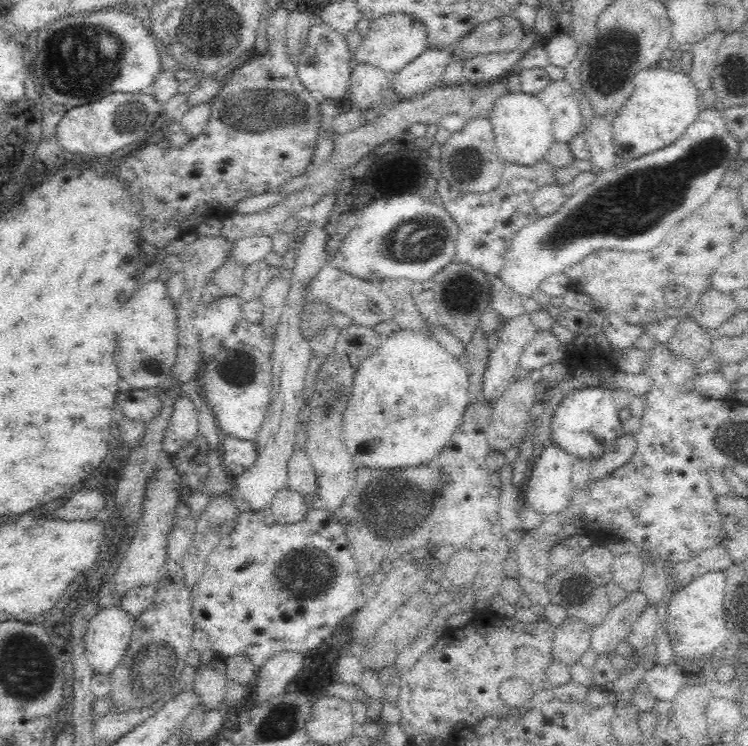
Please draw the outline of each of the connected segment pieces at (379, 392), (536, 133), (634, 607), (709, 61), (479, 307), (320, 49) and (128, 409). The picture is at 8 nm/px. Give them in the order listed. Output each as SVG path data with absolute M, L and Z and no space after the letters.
M399 329L398 331L383 335L382 342L380 346L372 352L372 356L369 356L358 366L356 374L353 378L354 392L352 392L352 398L350 402L347 402L346 405L346 414L342 420L343 425L343 435L345 440L345 446L347 447L347 452L355 459L356 465L358 465L358 460L368 466L368 468L410 468L410 466L422 466L422 464L428 464L432 458L436 458L444 446L450 442L454 430L462 424L462 414L470 402L468 398L468 372L464 366L458 364L458 360L451 354L444 350L442 345L438 344L436 340L424 336L425 332L420 332L418 330L403 330Z
M521 92L502 96L494 102L494 108L488 114L495 134L495 147L498 156L508 163L534 166L544 159L548 148L556 142L550 112L540 104L537 95Z
M637 589L616 603L608 612L604 622L595 624L590 640L590 648L598 655L608 656L621 640L630 638L638 616L648 607L646 594Z
M718 28L700 42L692 45L692 70L688 76L694 80L700 94L712 86L716 52L718 52L718 48L726 35L726 31Z
M453 260L432 278L424 282L414 282L412 296L421 316L429 325L450 332L465 345L473 339L481 314L490 307L489 278L490 275L483 270Z
M316 21L308 32L308 42L295 62L302 85L310 92L321 92L328 101L341 102L349 94L353 54L348 49L344 35L326 23Z
M122 388L116 404L122 416L146 424L158 416L161 400L158 396L149 394L147 389Z

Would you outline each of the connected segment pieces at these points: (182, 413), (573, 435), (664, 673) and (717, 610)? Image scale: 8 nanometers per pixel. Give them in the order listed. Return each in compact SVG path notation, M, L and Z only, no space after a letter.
M187 397L178 398L174 402L174 411L162 441L164 453L176 453L188 447L200 434L198 425L198 414L192 400Z
M588 387L564 396L551 421L551 438L574 458L590 461L616 448L618 438L624 436L618 405L612 400L612 390Z
M673 661L668 665L655 664L650 670L642 672L642 679L646 682L646 690L659 702L670 703L686 686L687 674L682 672Z
M710 572L694 578L688 586L679 588L671 596L666 614L666 634L670 639L673 655L695 661L704 655L710 655L716 648L722 648L726 636L730 634L724 618L724 572Z

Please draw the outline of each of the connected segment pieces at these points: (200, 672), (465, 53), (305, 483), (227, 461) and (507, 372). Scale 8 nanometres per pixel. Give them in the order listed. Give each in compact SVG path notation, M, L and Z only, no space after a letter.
M214 660L195 667L193 690L207 710L219 707L226 700L226 675Z
M505 15L468 31L452 46L452 56L467 61L479 54L514 50L529 35L522 23Z
M295 448L289 463L288 473L289 490L298 492L303 497L312 496L318 501L316 473L305 450Z
M222 435L221 460L223 466L236 476L242 474L257 458L257 445L252 441L242 441Z
M528 313L502 321L499 327L498 344L490 351L482 378L483 386L478 394L486 403L496 401L516 379L514 372L518 368L520 355L539 331Z

